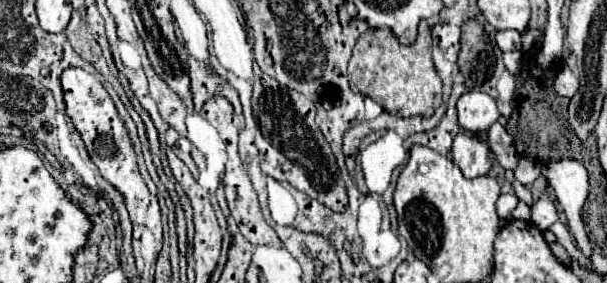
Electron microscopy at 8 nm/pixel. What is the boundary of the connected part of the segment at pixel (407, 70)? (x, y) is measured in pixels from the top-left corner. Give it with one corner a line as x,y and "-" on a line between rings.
423,20
419,24
419,34
415,44
403,46
393,30
389,28
375,28
369,32
363,32
353,48
353,58
349,62
349,82
353,88
357,88
363,96
369,96
377,104
383,106
383,110
399,116
431,116
441,106
441,80
435,72
433,60
431,60
431,28

